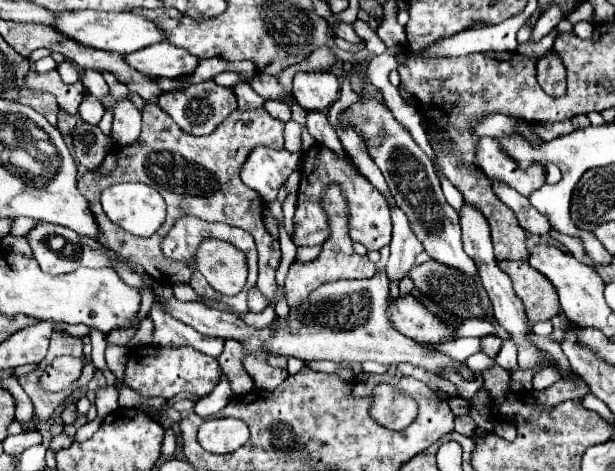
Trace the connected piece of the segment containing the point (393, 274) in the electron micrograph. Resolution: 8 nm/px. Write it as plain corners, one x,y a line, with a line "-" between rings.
399,208
391,210
393,218
393,240
391,240
391,256
387,262
387,276
389,280
399,280
405,272
413,268
413,260
419,252
423,252
423,245
415,238
409,228
409,220

